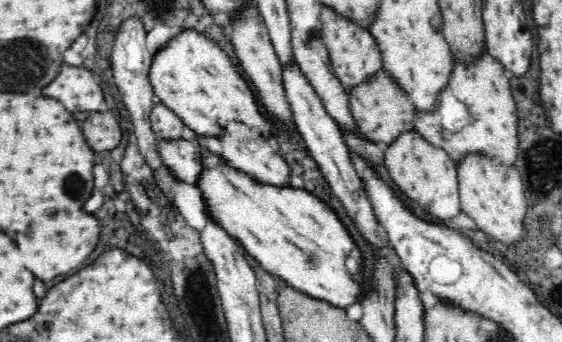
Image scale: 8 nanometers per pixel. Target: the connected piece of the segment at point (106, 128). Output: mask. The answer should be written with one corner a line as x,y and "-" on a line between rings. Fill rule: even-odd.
110,110
90,113
82,123
82,131
90,147
94,151
106,151
106,154
120,145
122,130
122,125

